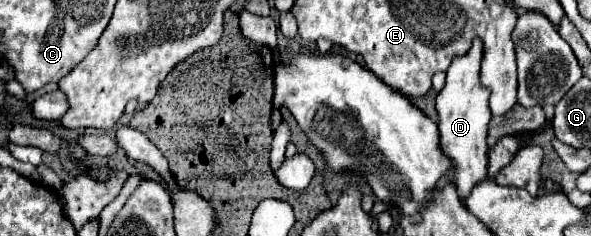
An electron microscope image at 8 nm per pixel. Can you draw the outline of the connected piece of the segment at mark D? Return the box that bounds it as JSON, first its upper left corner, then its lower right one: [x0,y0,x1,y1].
[436,37,492,199]

